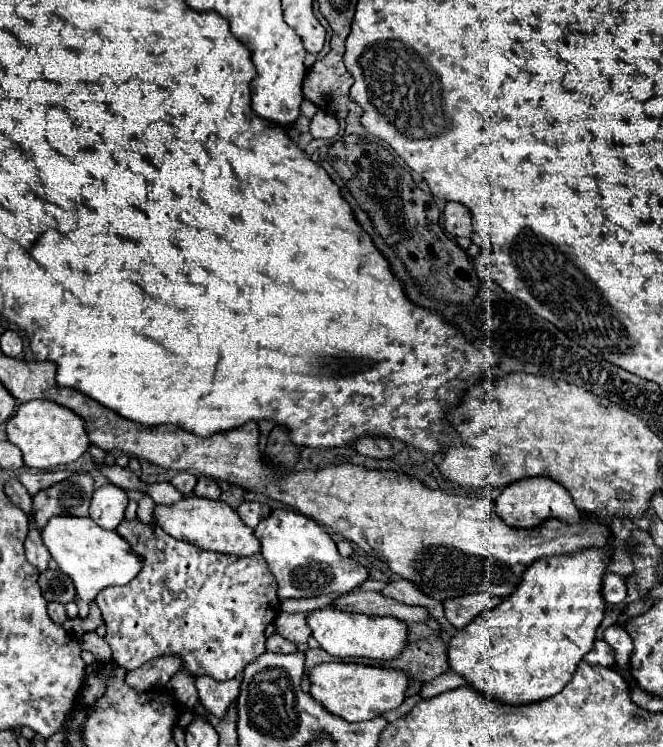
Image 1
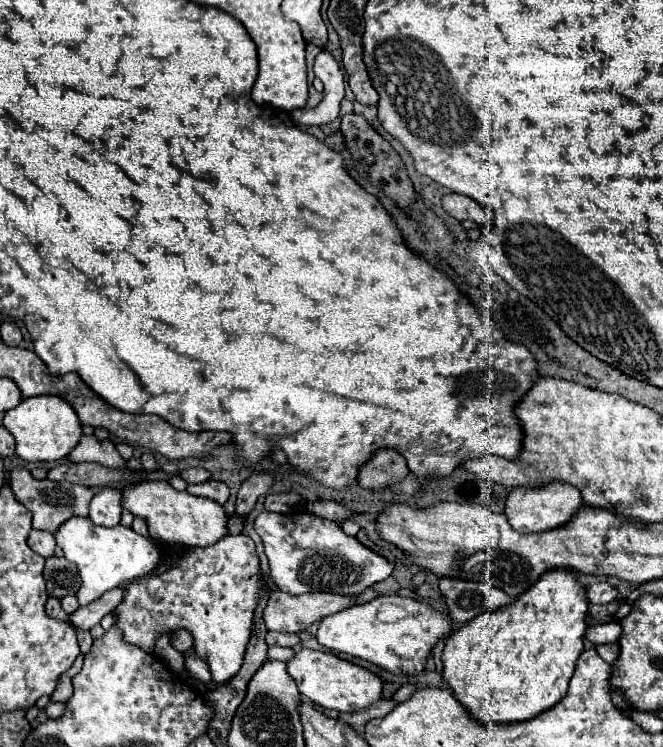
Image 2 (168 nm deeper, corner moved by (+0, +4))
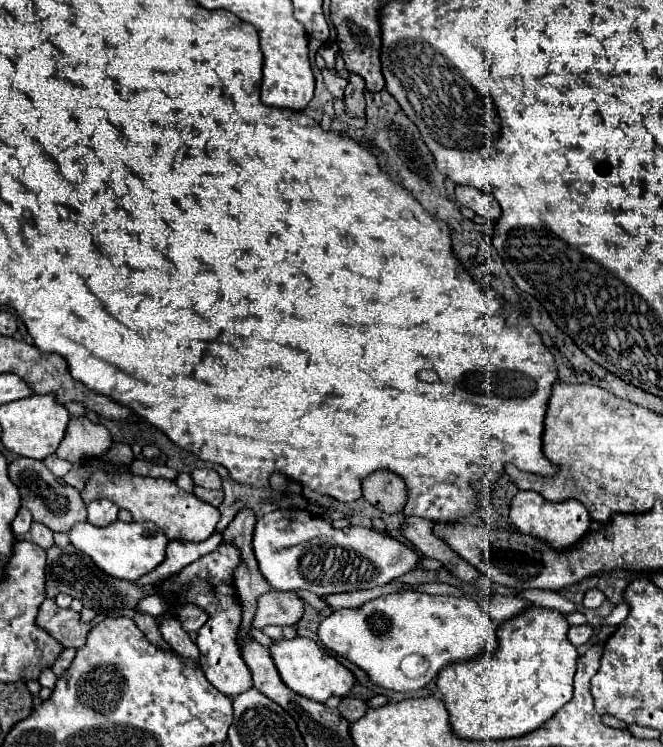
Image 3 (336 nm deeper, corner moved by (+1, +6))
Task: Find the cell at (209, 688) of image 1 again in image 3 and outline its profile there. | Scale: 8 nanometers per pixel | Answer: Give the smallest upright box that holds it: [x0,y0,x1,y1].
[160,617,198,661]

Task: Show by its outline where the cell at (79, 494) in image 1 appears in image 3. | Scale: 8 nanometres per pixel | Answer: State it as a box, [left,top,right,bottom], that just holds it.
[10,457,86,533]

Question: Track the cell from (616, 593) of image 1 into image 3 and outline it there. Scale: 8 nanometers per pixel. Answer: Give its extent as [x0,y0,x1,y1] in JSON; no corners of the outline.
[582,587,606,609]

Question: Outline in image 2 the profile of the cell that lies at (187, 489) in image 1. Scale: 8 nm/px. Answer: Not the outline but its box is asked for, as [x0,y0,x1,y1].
[181,467,211,483]

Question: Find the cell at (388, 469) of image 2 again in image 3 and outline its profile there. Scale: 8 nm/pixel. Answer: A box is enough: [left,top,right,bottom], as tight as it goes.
[362,469,406,513]

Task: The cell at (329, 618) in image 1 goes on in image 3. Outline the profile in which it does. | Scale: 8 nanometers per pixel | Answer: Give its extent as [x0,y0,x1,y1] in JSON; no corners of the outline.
[318,593,496,691]

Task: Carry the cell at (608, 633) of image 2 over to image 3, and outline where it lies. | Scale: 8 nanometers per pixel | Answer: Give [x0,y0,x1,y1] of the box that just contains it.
[568,625,596,647]

